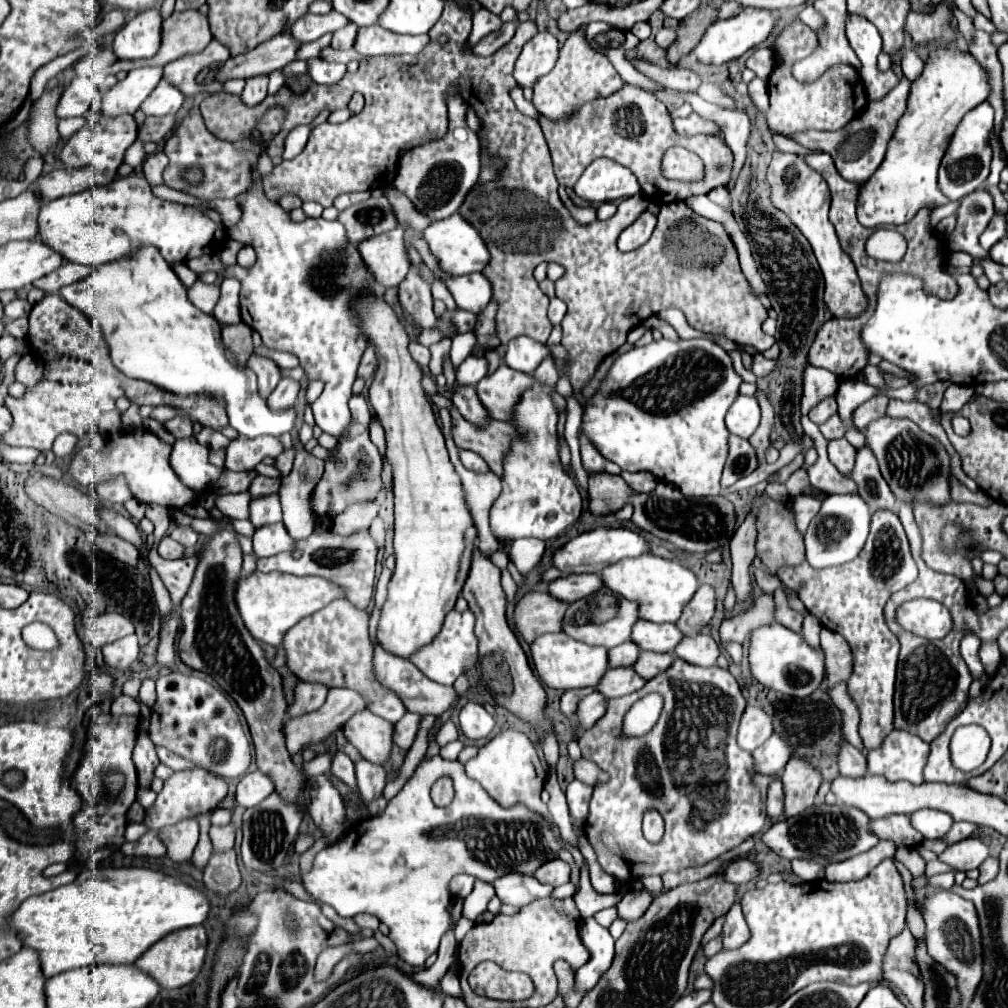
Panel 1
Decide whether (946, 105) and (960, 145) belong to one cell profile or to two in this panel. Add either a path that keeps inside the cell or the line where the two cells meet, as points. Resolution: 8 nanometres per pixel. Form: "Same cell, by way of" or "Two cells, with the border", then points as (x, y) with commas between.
Two cells, with the border (938, 178), (942, 157), (944, 157), (946, 149), (948, 149), (958, 123), (962, 121), (966, 113), (969, 113), (974, 107), (986, 101)

